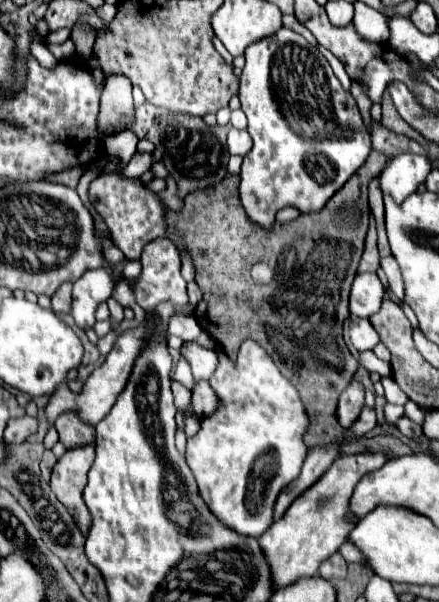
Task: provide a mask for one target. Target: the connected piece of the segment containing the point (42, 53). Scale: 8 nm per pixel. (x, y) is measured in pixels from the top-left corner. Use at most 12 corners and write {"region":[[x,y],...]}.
{"region":[[32,41],[31,55],[52,69],[58,63],[43,43]]}

